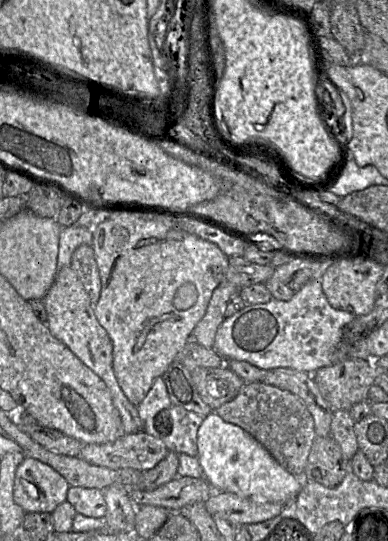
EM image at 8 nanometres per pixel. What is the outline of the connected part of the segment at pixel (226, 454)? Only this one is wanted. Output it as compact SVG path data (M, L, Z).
M214 411L204 417L197 431L197 459L203 477L214 492L290 504L302 488L301 478L288 472L250 433L225 422Z

